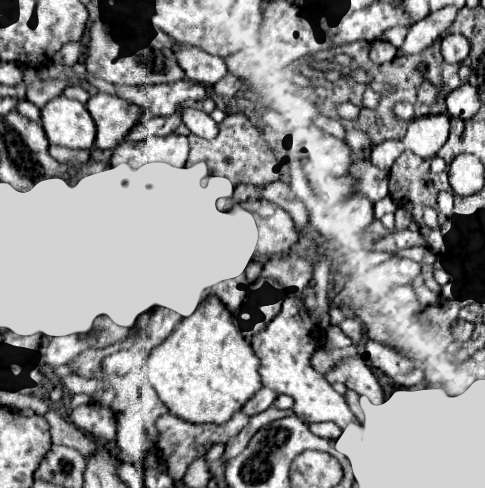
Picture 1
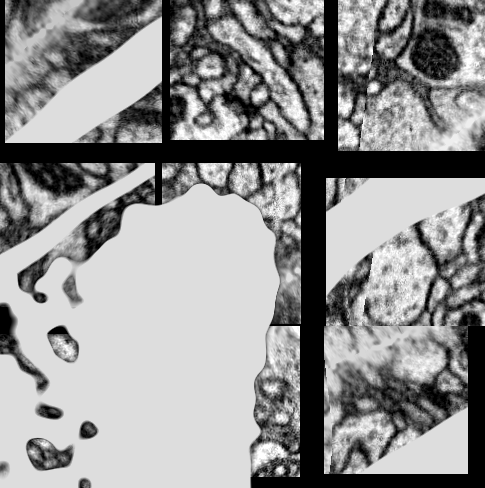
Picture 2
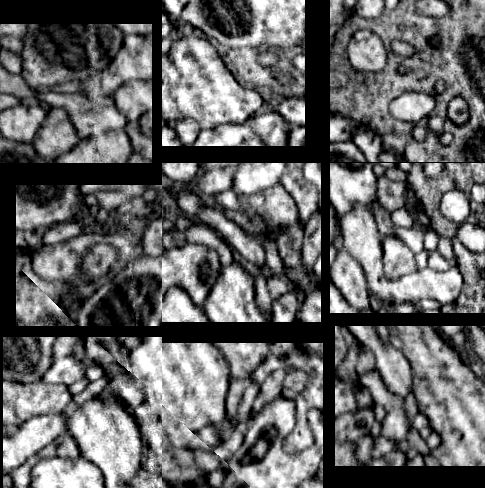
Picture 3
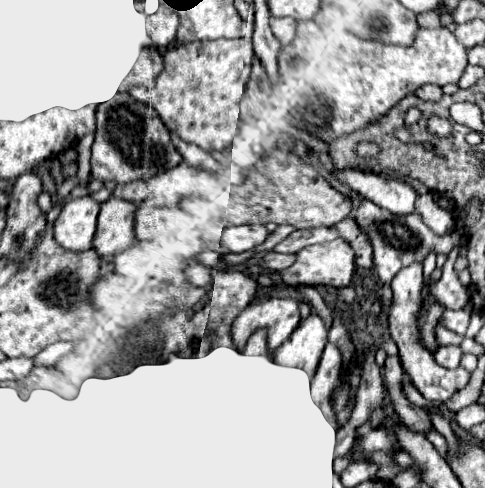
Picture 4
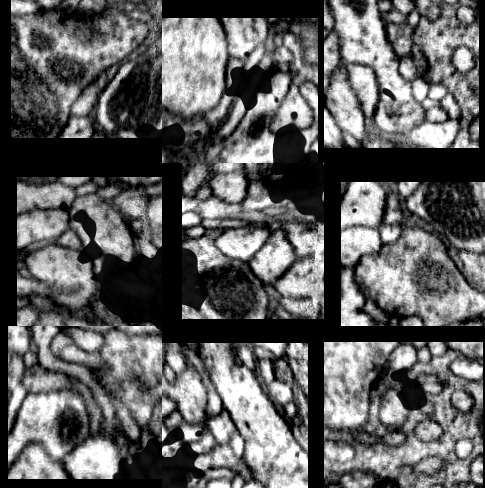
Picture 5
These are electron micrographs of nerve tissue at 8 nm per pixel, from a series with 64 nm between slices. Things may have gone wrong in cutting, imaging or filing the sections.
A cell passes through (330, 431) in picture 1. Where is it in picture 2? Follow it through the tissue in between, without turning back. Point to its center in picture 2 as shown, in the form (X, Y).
(210, 87)

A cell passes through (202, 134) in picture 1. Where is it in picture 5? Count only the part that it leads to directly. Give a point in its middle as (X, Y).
(352, 244)

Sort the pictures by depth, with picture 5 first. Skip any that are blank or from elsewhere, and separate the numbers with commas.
5, 3, 2, 4, 1

